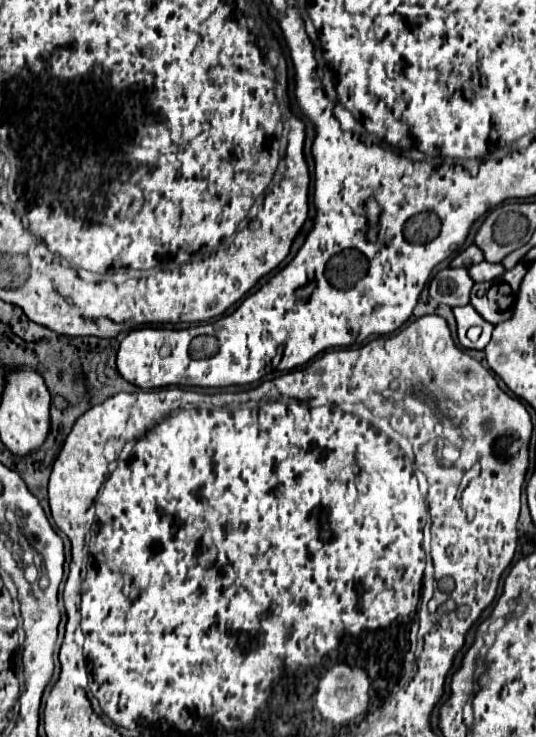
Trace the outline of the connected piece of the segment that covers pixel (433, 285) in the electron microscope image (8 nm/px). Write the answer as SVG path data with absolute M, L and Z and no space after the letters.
M445 268L439 270L429 282L429 296L439 304L467 306L471 294L473 280L469 278L465 268Z

